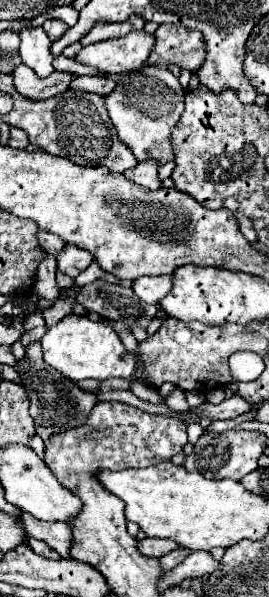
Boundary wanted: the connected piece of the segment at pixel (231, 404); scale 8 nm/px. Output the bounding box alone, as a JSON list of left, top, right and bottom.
[191,394,253,420]

